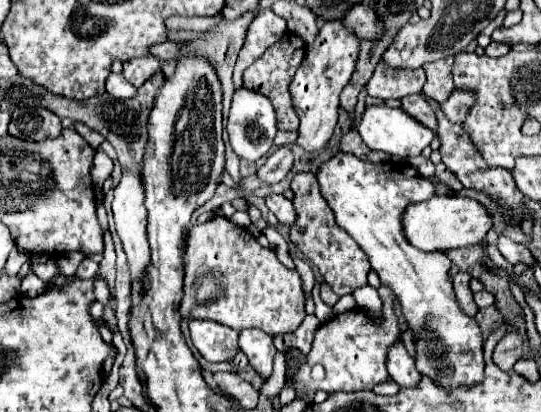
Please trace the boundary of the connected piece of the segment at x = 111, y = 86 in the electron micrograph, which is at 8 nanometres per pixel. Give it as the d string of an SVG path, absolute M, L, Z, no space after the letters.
M110 74L106 80L106 92L118 100L128 100L136 96L136 88L126 82L126 78L122 74Z

